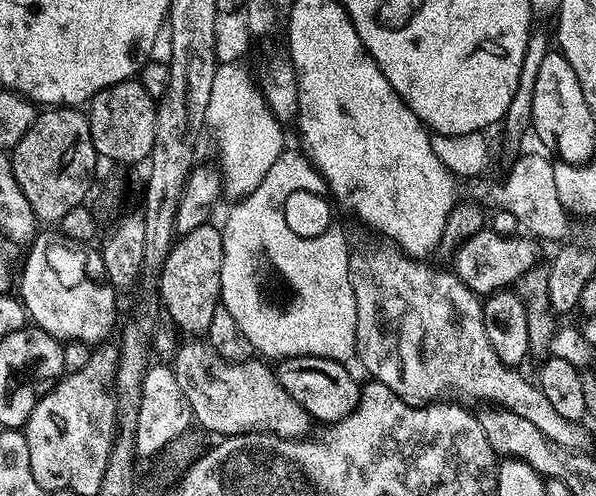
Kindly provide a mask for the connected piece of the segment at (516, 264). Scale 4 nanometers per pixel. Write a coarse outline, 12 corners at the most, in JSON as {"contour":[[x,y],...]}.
{"contour":[[484,227],[455,249],[454,271],[474,293],[515,285],[541,245]]}

